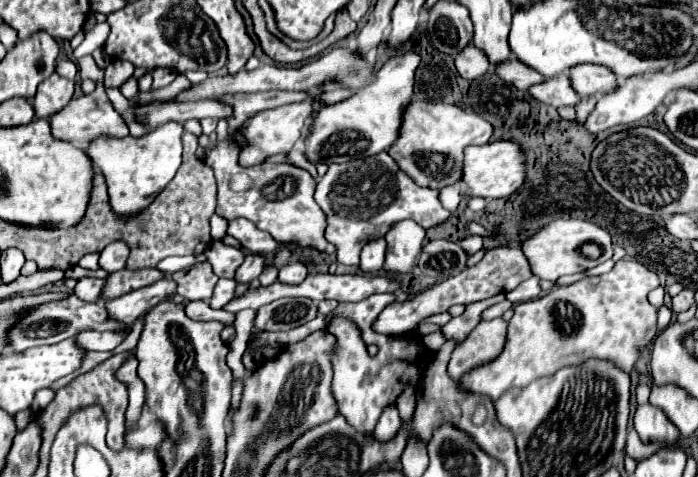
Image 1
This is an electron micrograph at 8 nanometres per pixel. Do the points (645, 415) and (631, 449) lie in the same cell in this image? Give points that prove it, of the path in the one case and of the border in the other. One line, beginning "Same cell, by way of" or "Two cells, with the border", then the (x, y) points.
Two cells, with the border (635, 429), (638, 433), (638, 436), (640, 437), (640, 440), (644, 444), (656, 443), (657, 441), (659, 441), (665, 443), (666, 446)

